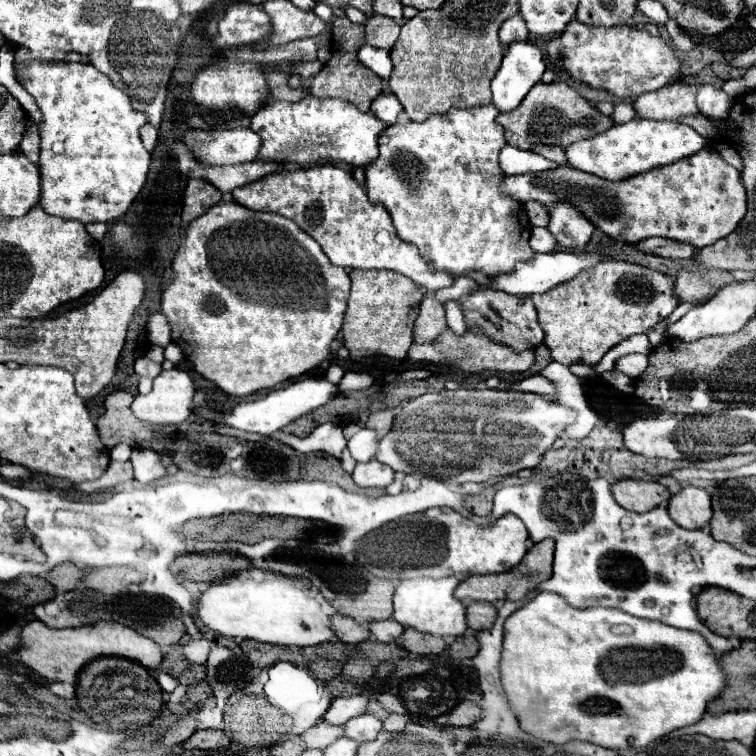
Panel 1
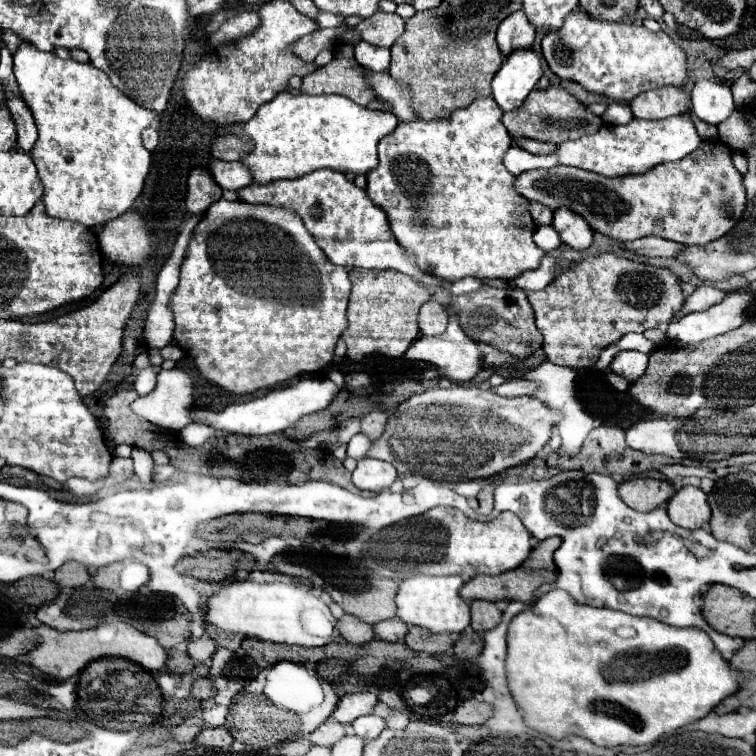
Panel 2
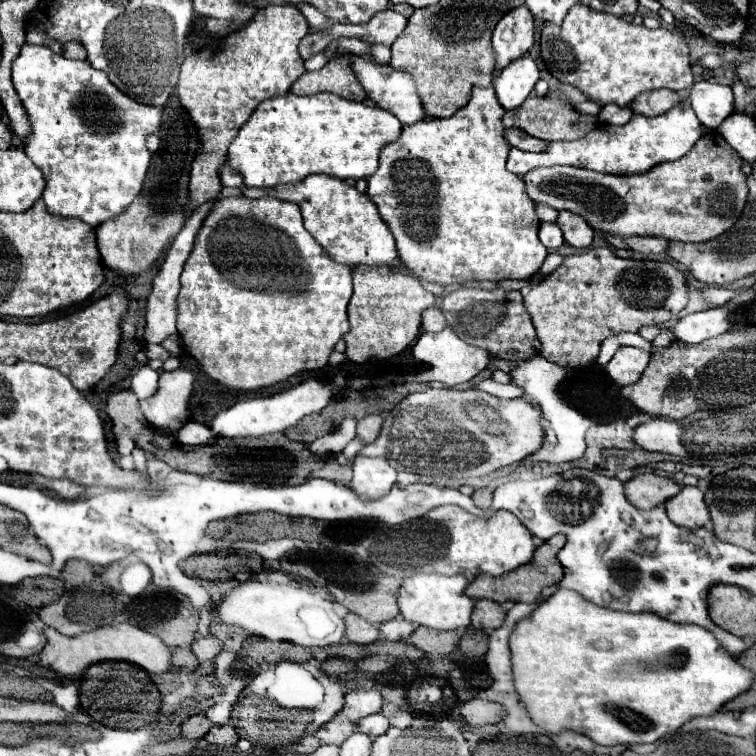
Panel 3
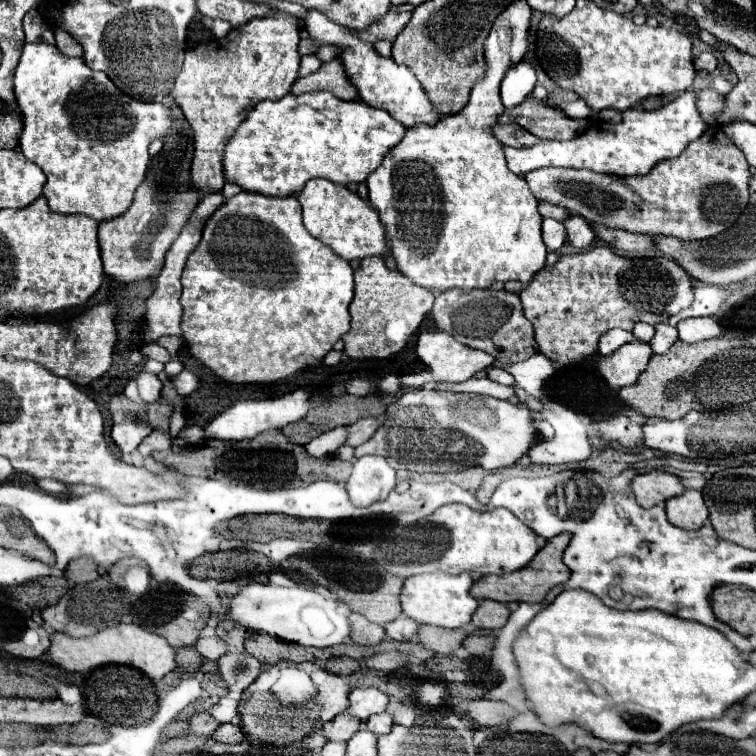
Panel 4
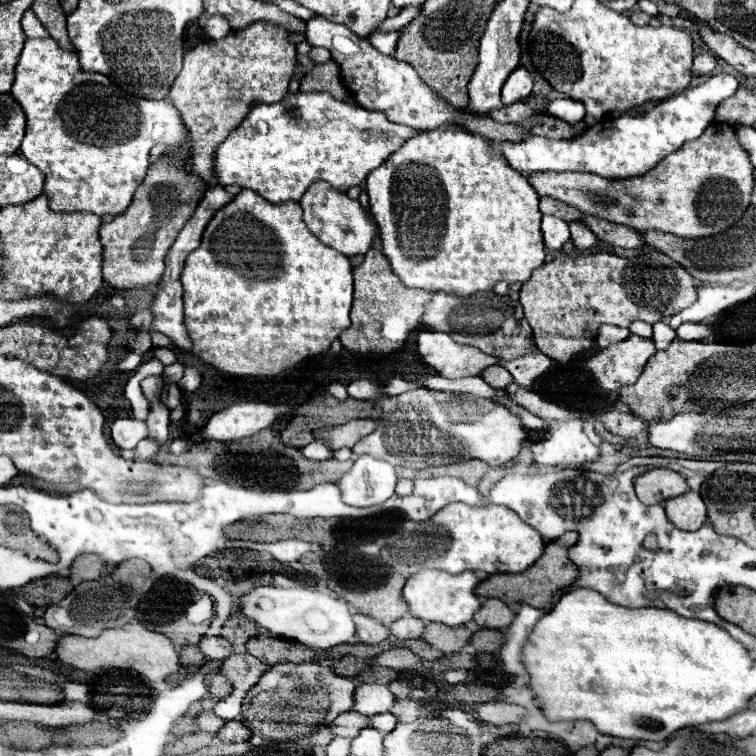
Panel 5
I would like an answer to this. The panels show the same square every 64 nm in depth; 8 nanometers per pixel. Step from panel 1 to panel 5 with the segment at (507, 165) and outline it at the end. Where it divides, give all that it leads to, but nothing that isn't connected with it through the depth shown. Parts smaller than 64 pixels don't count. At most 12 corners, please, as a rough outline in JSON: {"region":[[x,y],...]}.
{"region":[[712,74],[582,136],[502,142],[522,172],[646,174],[716,118],[738,78]]}

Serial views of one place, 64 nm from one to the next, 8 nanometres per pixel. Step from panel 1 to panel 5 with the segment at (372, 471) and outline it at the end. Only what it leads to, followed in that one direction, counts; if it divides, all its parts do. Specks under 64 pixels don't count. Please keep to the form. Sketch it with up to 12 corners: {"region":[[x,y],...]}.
{"region":[[362,454],[338,482],[350,506],[394,496],[396,468]]}

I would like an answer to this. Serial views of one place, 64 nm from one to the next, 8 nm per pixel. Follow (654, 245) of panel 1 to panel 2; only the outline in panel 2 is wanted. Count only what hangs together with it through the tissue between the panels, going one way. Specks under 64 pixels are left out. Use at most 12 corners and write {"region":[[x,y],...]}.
{"region":[[654,238],[620,242],[636,254],[674,258],[682,244]]}

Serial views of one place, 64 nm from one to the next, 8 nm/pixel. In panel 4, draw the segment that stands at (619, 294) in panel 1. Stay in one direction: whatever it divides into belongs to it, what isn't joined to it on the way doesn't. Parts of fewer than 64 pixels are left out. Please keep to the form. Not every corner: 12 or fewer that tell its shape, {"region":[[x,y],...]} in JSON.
{"region":[[560,256],[520,292],[540,352],[568,366],[608,328],[694,302],[664,256]]}

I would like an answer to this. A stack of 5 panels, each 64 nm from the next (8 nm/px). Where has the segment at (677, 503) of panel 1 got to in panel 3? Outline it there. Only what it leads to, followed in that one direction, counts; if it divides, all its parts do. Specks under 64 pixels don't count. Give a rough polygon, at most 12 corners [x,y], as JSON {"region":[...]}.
{"region":[[684,486],[666,502],[676,526],[698,530],[710,520],[704,494]]}

